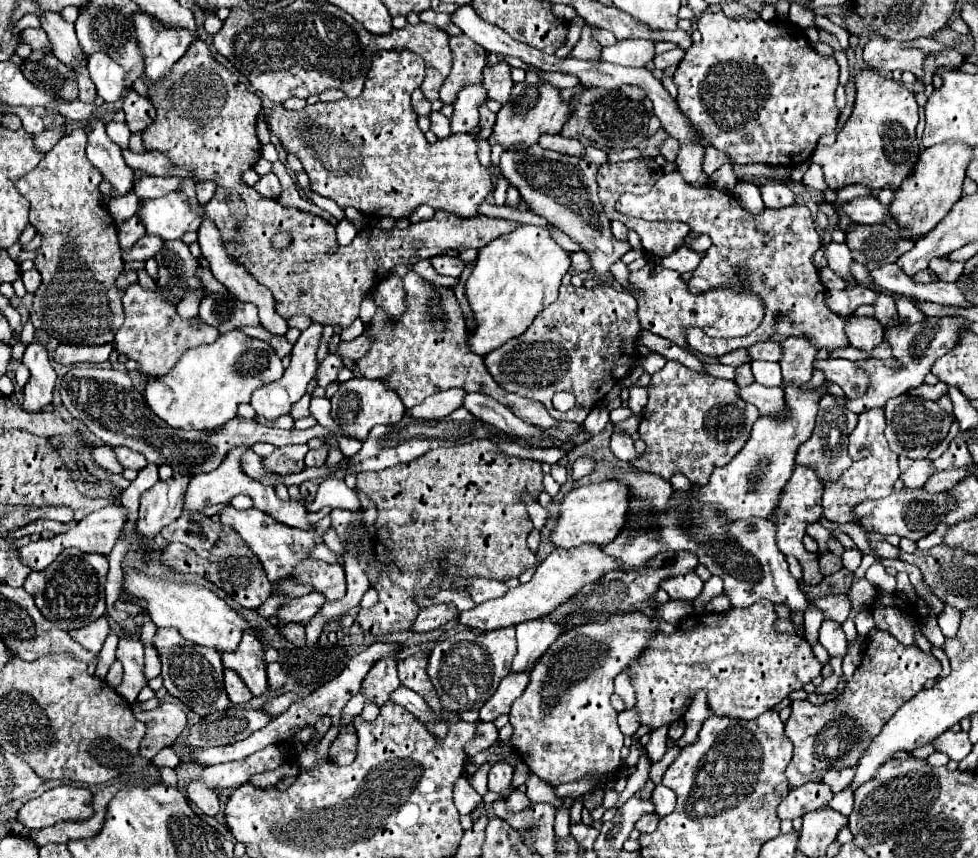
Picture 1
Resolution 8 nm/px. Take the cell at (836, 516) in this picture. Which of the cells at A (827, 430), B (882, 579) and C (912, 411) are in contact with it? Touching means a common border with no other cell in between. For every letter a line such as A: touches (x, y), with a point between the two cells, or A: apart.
A: touches (848, 454)
B: apart
C: touches (885, 436)

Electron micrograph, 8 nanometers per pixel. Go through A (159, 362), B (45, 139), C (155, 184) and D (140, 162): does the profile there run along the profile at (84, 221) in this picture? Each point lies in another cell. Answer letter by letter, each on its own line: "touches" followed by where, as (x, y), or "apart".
A: touches (124, 316)
B: touches (55, 144)
C: apart
D: apart

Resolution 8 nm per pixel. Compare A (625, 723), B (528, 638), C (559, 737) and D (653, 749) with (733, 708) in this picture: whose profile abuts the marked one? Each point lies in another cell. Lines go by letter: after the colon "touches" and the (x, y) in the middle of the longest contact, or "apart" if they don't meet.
A: touches (638, 716)
B: apart
C: touches (644, 649)
D: touches (660, 727)

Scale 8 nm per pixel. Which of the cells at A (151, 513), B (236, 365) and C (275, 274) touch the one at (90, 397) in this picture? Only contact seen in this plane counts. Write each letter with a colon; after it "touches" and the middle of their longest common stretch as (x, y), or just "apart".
A: touches (182, 473)
B: touches (164, 420)
C: apart

